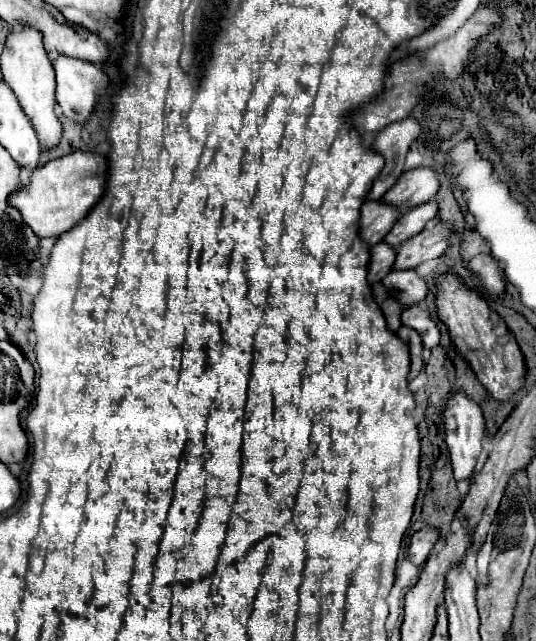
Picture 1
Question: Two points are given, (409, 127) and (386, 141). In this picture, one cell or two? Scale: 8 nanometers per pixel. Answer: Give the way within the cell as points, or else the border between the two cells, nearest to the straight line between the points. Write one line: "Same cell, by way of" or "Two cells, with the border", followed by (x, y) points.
Same cell, by way of (398, 137)

